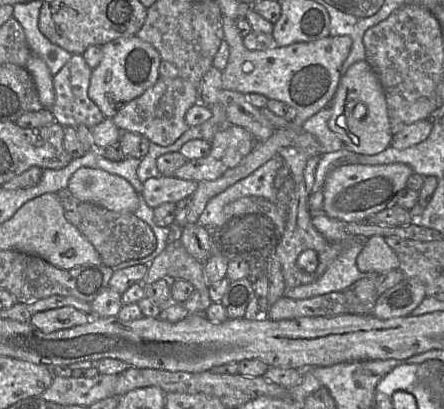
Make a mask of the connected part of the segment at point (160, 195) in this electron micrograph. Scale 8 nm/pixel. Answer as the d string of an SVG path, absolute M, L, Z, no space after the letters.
M159 176L143 182L143 195L146 204L154 209L163 203L177 203L189 199L198 187L198 182L171 176Z

